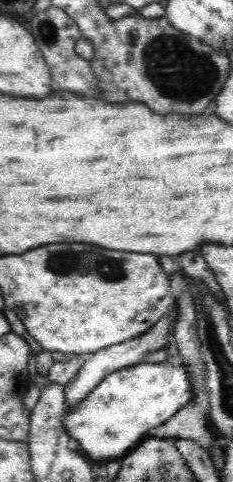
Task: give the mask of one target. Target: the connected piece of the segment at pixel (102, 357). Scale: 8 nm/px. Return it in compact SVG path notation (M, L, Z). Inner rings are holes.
M173 308L170 314L165 314L157 324L154 324L145 333L133 338L133 340L114 344L88 355L85 364L79 368L79 372L77 372L77 374L75 374L66 385L64 385L64 393L66 396L65 404L67 409L75 409L78 406L77 404L79 404L79 402L81 402L91 390L97 388L99 382L101 382L101 380L103 380L108 374L143 362L144 356L147 352L167 348L166 344L168 343L168 336L171 335L172 332L169 322L173 324L177 315L178 310Z

